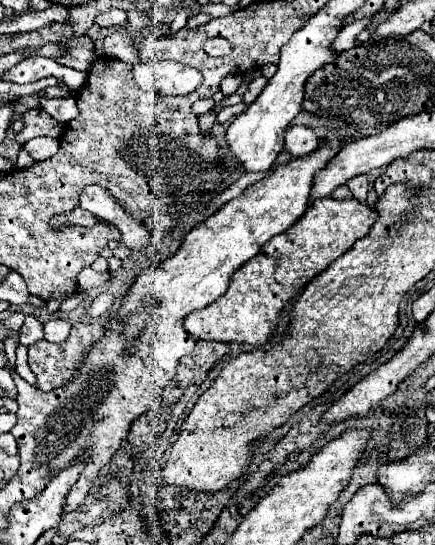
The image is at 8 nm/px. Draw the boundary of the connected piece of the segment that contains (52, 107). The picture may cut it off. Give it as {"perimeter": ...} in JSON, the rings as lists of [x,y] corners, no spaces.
{"perimeter":[[[41,98],[41,108],[45,108],[61,124],[67,124],[79,116],[75,98]]]}

